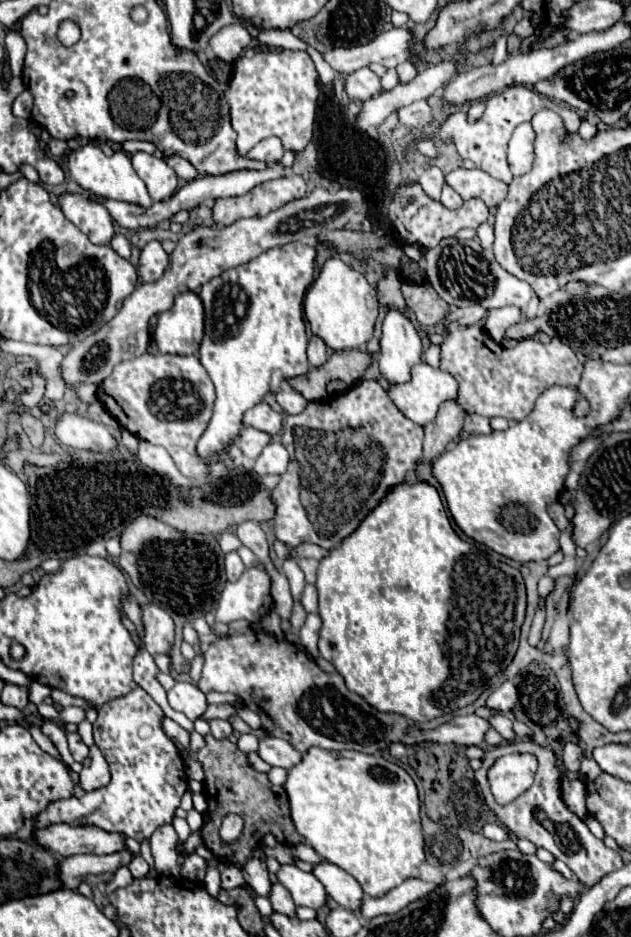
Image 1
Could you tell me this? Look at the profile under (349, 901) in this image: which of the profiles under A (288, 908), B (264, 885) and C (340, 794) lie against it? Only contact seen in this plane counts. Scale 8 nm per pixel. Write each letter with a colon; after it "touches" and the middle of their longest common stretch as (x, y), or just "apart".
A: apart
B: apart
C: touches (346, 873)

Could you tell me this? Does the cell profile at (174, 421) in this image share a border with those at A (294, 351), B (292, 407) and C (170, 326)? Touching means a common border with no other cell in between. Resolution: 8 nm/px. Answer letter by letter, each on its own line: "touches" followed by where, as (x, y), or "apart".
A: touches (210, 416)
B: apart
C: touches (175, 354)

